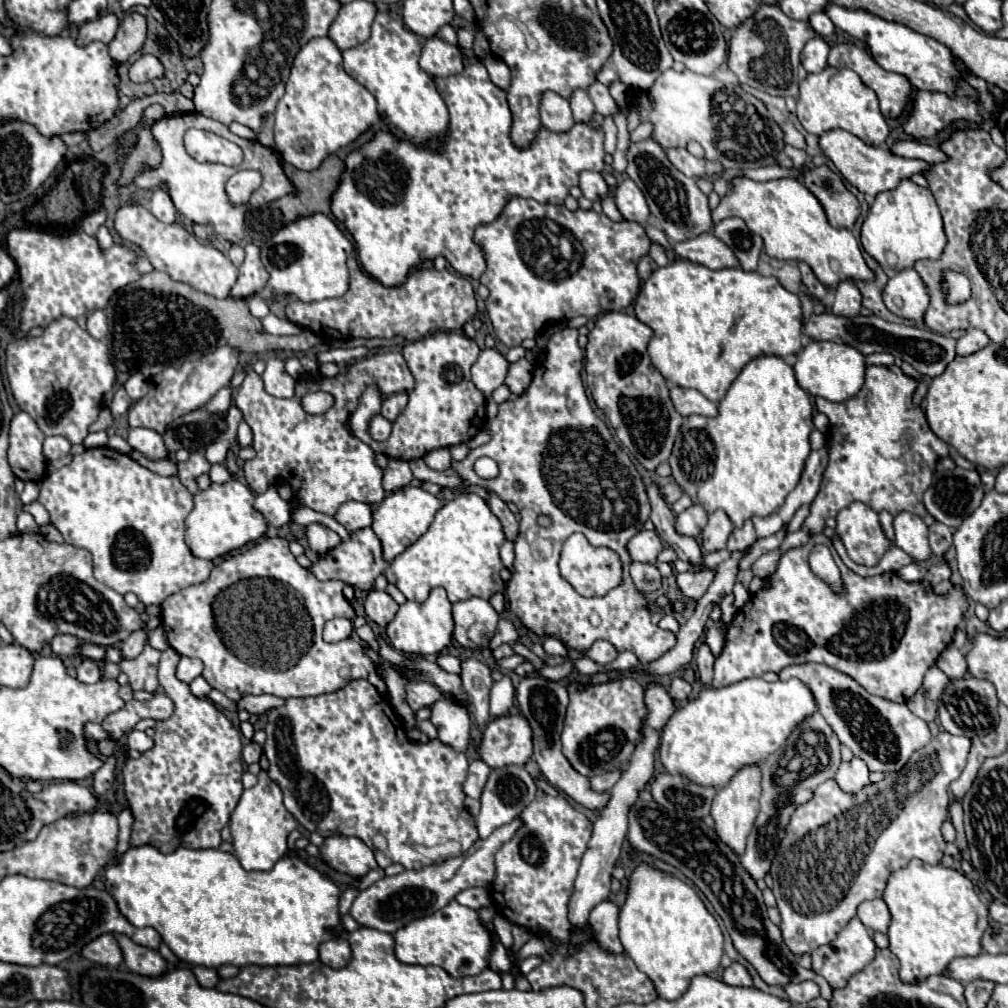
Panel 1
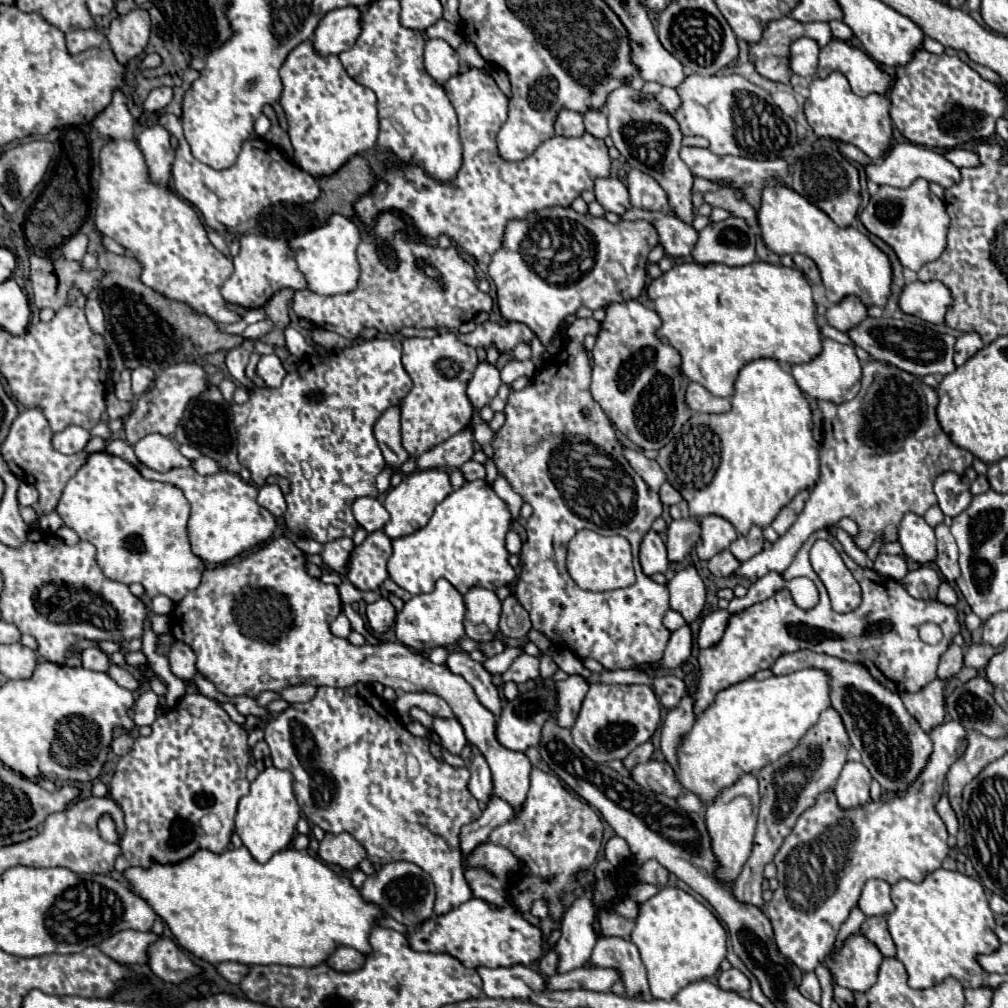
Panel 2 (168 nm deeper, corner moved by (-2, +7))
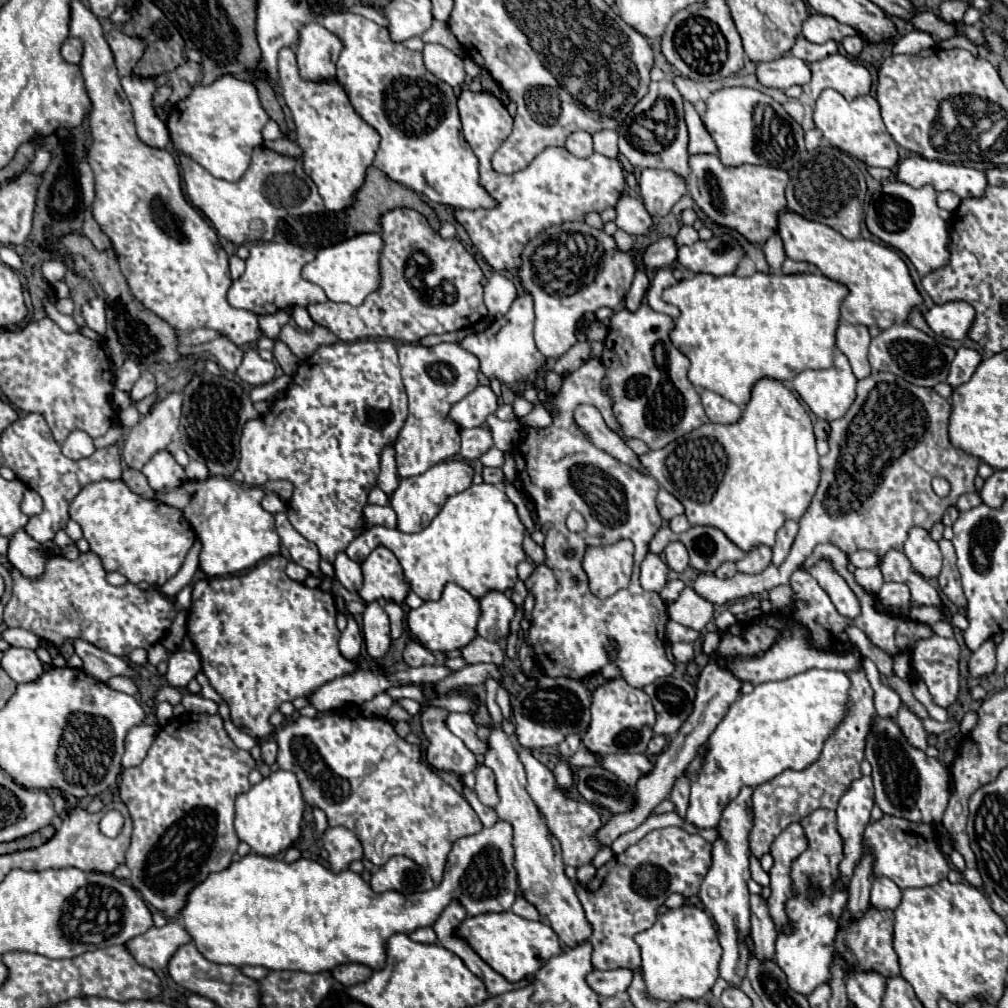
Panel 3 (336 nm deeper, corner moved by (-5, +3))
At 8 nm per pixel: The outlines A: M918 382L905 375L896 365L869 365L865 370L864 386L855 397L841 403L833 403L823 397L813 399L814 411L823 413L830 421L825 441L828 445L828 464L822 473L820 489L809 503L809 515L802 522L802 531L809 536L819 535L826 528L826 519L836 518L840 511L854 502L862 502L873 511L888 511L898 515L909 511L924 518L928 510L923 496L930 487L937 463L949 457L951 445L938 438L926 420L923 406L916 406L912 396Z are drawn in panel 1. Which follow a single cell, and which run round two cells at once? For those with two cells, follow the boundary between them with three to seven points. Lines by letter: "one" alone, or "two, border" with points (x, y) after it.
A: one

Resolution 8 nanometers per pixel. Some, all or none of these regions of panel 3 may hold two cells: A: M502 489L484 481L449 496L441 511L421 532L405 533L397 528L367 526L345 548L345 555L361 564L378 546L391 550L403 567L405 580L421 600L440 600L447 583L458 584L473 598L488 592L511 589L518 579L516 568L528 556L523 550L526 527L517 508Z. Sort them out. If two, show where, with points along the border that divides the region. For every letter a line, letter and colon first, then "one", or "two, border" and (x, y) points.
A: one

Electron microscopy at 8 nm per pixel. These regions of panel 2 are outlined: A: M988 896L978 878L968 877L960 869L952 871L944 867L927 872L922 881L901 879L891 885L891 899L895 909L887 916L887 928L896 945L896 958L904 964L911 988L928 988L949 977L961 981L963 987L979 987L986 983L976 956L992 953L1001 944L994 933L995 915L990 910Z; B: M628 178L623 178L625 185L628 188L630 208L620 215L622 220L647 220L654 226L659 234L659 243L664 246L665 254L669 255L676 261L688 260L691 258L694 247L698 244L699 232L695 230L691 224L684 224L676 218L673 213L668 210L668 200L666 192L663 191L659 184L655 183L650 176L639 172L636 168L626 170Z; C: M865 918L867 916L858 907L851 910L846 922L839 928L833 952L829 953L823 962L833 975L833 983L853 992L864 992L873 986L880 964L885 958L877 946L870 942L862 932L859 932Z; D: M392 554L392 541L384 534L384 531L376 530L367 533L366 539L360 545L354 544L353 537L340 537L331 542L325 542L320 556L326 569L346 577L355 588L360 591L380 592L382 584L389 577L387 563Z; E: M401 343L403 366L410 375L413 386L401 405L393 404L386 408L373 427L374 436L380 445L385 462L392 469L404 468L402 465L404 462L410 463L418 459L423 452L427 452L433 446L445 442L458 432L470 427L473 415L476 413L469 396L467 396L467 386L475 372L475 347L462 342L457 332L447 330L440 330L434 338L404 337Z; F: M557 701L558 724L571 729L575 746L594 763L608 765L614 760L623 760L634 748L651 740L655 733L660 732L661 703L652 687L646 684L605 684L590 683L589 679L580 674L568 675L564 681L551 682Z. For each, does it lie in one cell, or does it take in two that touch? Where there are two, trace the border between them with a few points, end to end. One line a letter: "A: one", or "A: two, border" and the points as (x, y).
A: one
B: two, border (631, 207), (651, 210), (667, 209)
C: two, border (858, 932), (851, 933), (833, 952)
D: two, border (354, 544), (346, 560), (346, 572), (344, 575)
E: two, border (401, 405), (400, 443), (412, 460)
F: two, border (591, 683), (578, 708), (578, 713), (570, 726), (571, 728)

